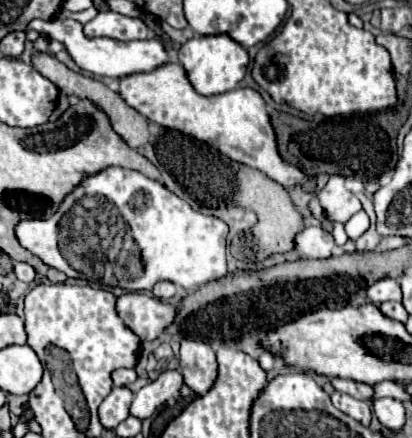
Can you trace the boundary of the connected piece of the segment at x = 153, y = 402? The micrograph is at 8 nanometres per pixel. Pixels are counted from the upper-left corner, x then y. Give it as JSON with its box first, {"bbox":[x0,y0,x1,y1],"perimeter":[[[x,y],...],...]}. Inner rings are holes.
{"bbox":[130,370,184,420],"perimeter":[[[166,370],[158,376],[158,380],[150,382],[148,386],[144,386],[136,396],[134,402],[130,406],[130,414],[144,420],[150,418],[152,412],[164,404],[170,398],[178,398],[180,396],[180,388],[184,384],[182,372],[178,370]]]}

